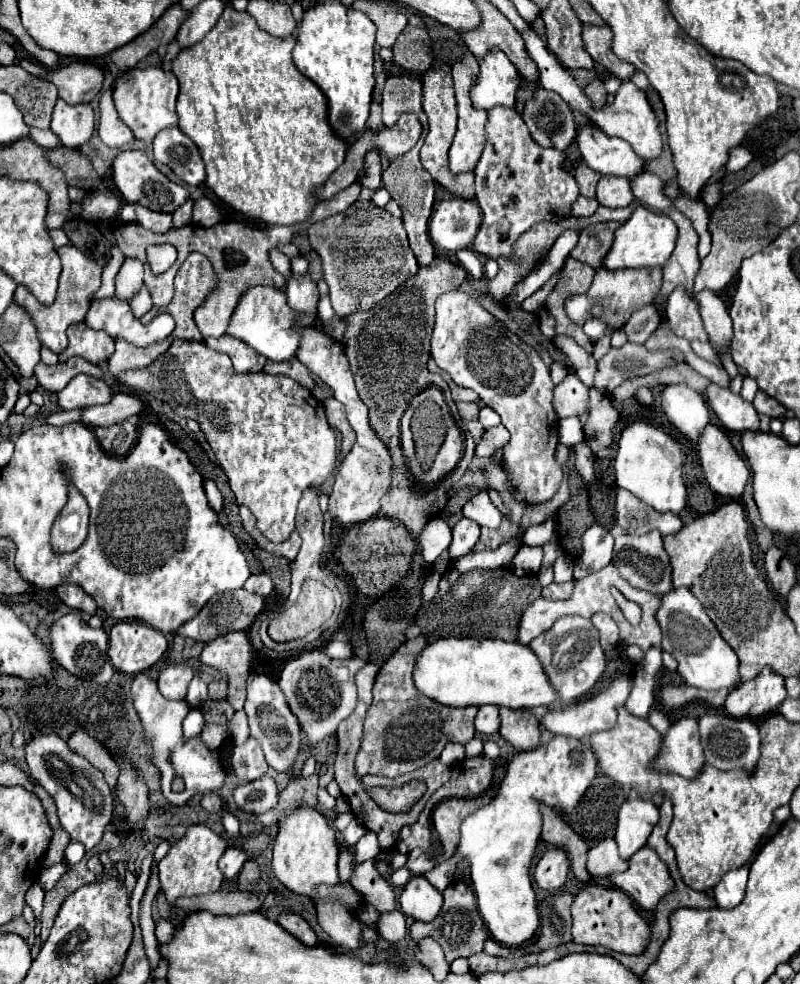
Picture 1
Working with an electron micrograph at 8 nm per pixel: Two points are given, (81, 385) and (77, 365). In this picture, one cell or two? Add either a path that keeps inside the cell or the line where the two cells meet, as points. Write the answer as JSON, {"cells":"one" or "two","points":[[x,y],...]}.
{"cells":"two","points":[[57,393],[60,393],[76,376],[79,376],[80,374],[94,376],[94,378],[99,378],[100,380],[106,379]]}

